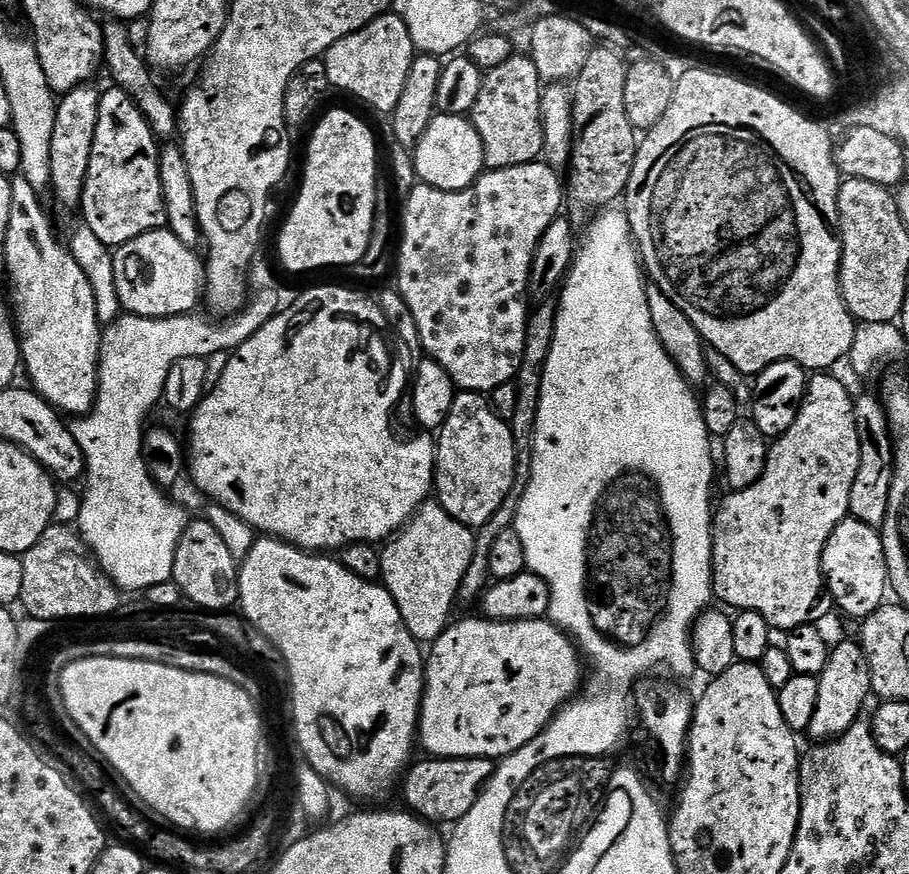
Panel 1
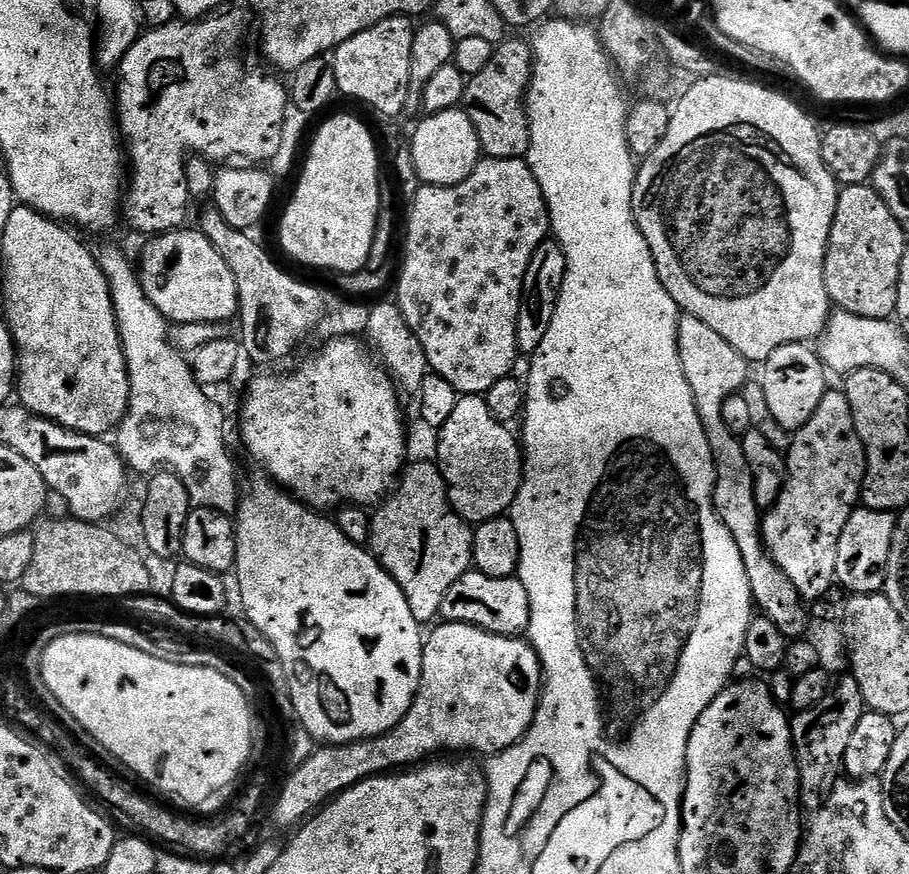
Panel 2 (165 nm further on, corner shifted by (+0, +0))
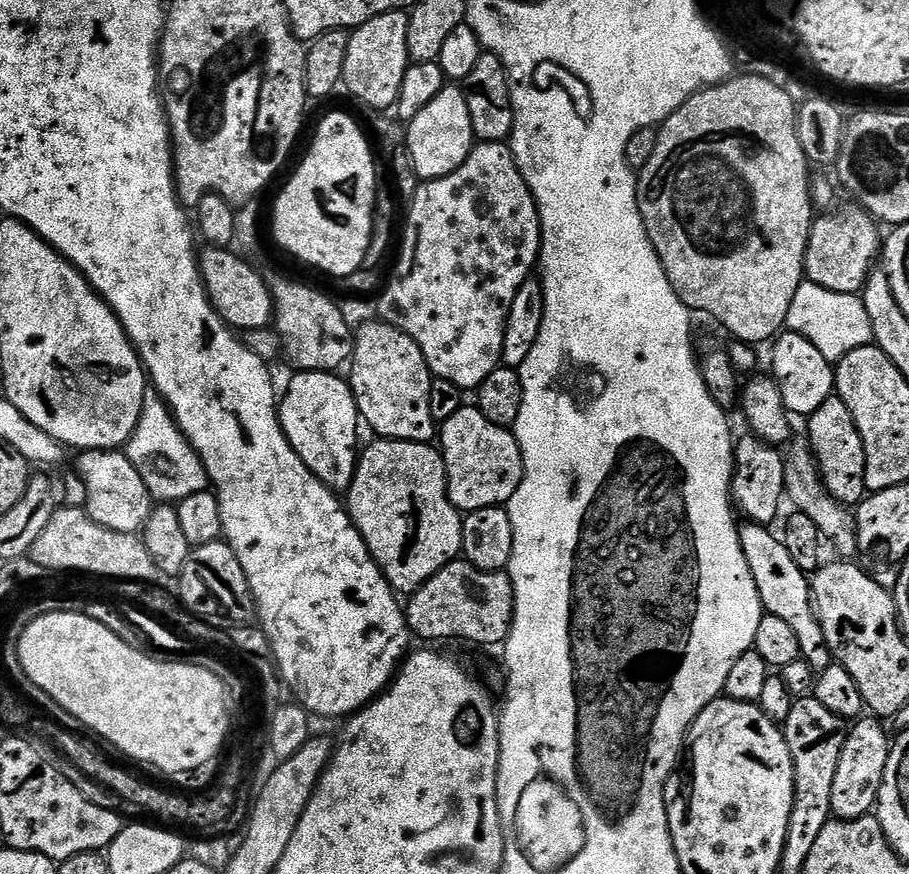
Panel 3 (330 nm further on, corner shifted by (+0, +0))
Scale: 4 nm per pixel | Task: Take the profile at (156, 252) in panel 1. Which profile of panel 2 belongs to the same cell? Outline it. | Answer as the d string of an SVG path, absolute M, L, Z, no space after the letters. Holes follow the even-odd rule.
M177 230L156 234L151 237L152 240L144 248L144 253L138 260L138 275L140 285L146 292L146 298L158 306L158 310L173 325L193 324L202 322L203 324L224 324L228 319L235 317L240 310L238 302L238 286L234 282L234 274L230 274L230 266L214 250L212 243L207 240L204 233L199 230Z

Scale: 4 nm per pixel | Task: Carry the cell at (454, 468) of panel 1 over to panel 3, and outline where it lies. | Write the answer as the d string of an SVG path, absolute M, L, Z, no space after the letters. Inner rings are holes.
M474 406L459 408L439 425L438 447L444 457L448 497L461 514L507 505L524 477L524 463L515 431L494 426L494 422Z

